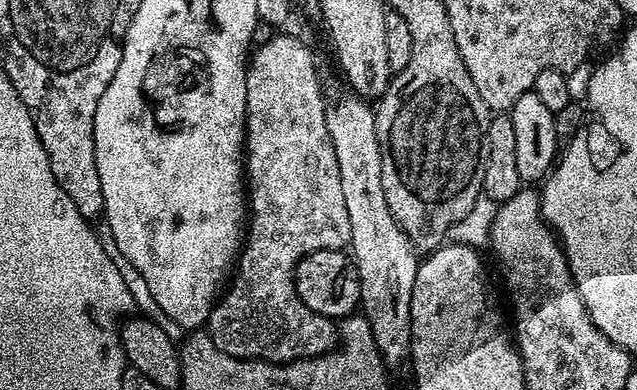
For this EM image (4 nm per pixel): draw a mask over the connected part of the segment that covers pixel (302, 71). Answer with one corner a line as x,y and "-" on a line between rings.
282,34
279,38
268,39
259,50
257,47
251,53
246,67
246,149
244,151
244,174
248,179
248,229
244,234
244,245
236,259
236,269
224,293
214,303
214,310
210,313
208,323
208,333
216,348
220,348
220,352
228,352
228,356
233,358
249,358
281,364
300,358
316,358
319,354
329,354
339,345
340,330
335,319
325,318
312,312
312,308
308,308
298,298
294,287
294,270
298,267
301,258
317,250
341,250
351,245
348,207
344,204
344,191
340,185
340,164
336,164
336,152
332,148
326,123
327,105
327,99
322,99
322,90
318,87
318,70
314,67
314,58
310,55
309,48
300,39
289,38
288,35

